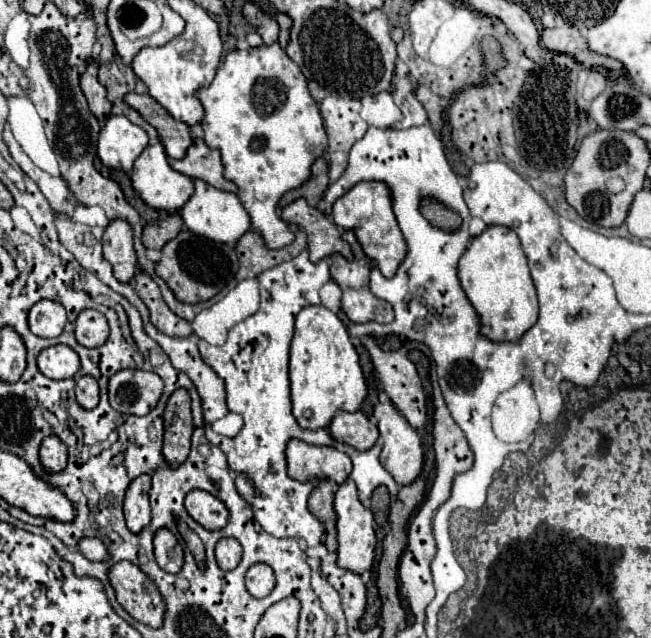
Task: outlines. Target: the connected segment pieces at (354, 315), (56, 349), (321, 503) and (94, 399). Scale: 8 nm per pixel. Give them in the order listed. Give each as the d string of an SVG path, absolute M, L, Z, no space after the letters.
M340 254L330 256L332 280L342 288L342 310L352 322L392 322L392 306L368 290L370 264L366 260L344 260Z
M58 344L38 354L38 370L52 380L72 378L80 370L80 360L72 348Z
M320 480L318 486L310 494L308 510L326 528L326 542L324 542L326 548L330 552L336 552L336 548L338 548L338 542L336 542L336 514L334 514L332 500L334 500L334 482Z
M80 376L76 380L76 402L84 408L84 410L92 410L98 406L98 386L96 380L92 376Z

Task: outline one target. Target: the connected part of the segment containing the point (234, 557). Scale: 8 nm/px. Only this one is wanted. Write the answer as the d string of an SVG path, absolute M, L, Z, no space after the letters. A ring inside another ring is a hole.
M222 538L218 544L216 544L216 562L220 566L220 570L224 572L230 572L238 566L242 558L242 546L236 538Z

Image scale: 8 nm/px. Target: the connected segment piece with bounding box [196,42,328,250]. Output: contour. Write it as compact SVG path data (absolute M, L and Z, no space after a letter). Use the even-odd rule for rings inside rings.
M276 44L232 50L220 64L212 84L196 92L204 106L204 120L200 122L204 130L204 142L218 148L224 164L224 178L238 186L238 198L248 212L252 232L258 232L264 244L272 250L284 248L294 240L288 224L276 214L276 204L288 190L300 186L310 178L310 166L320 158L328 146L328 136L324 130L324 120L320 118L318 104L308 92L308 82L300 68L286 56L286 52Z

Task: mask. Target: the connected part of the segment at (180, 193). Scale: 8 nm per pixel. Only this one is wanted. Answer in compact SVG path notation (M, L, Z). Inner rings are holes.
M156 144L156 146L148 146L134 162L134 170L130 174L132 178L132 186L136 190L136 194L150 206L150 208L156 208L156 210L166 210L166 212L176 212L180 210L188 198L194 194L194 186L192 186L192 180L180 172L176 172L174 168L168 166L166 162L166 154L164 154L164 148L162 144Z

